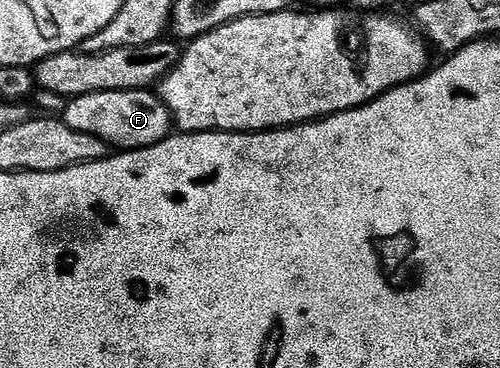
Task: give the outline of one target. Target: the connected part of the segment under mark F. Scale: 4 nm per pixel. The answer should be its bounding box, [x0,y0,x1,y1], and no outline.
[64,90,172,150]

